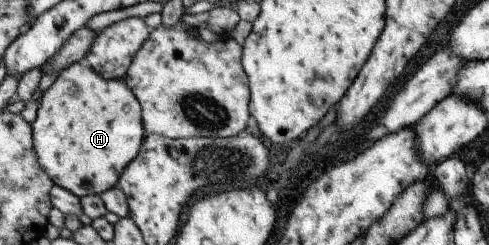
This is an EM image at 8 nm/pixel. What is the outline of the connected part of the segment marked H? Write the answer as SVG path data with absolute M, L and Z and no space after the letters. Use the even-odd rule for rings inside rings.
M82 62L70 64L68 67L61 69L54 83L49 86L47 90L42 92L41 98L38 102L38 111L36 118L30 124L32 128L32 147L35 153L39 166L45 171L45 174L52 180L54 185L67 189L71 194L74 194L78 199L85 195L100 195L109 189L116 186L117 179L121 171L137 156L139 147L143 142L145 132L142 129L142 122L140 117L140 106L137 99L133 96L130 88L125 84L122 79L104 79L96 72L93 72L89 67L85 66Z

